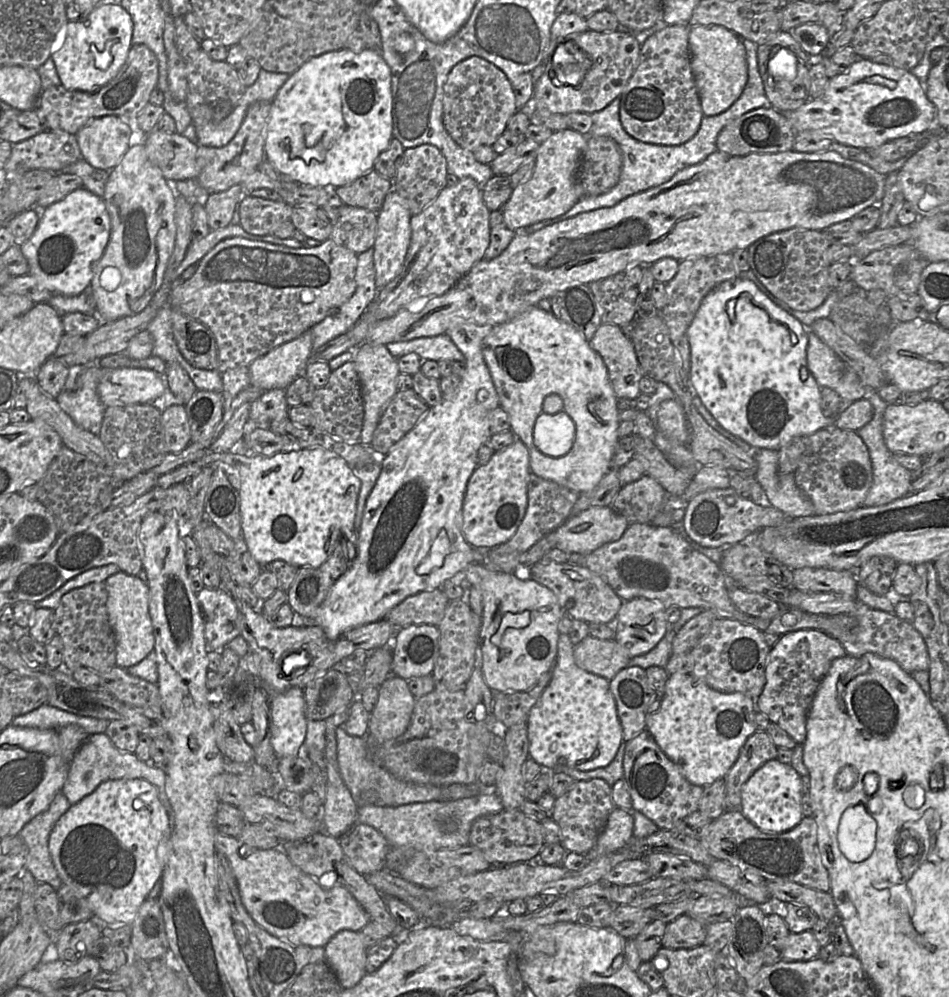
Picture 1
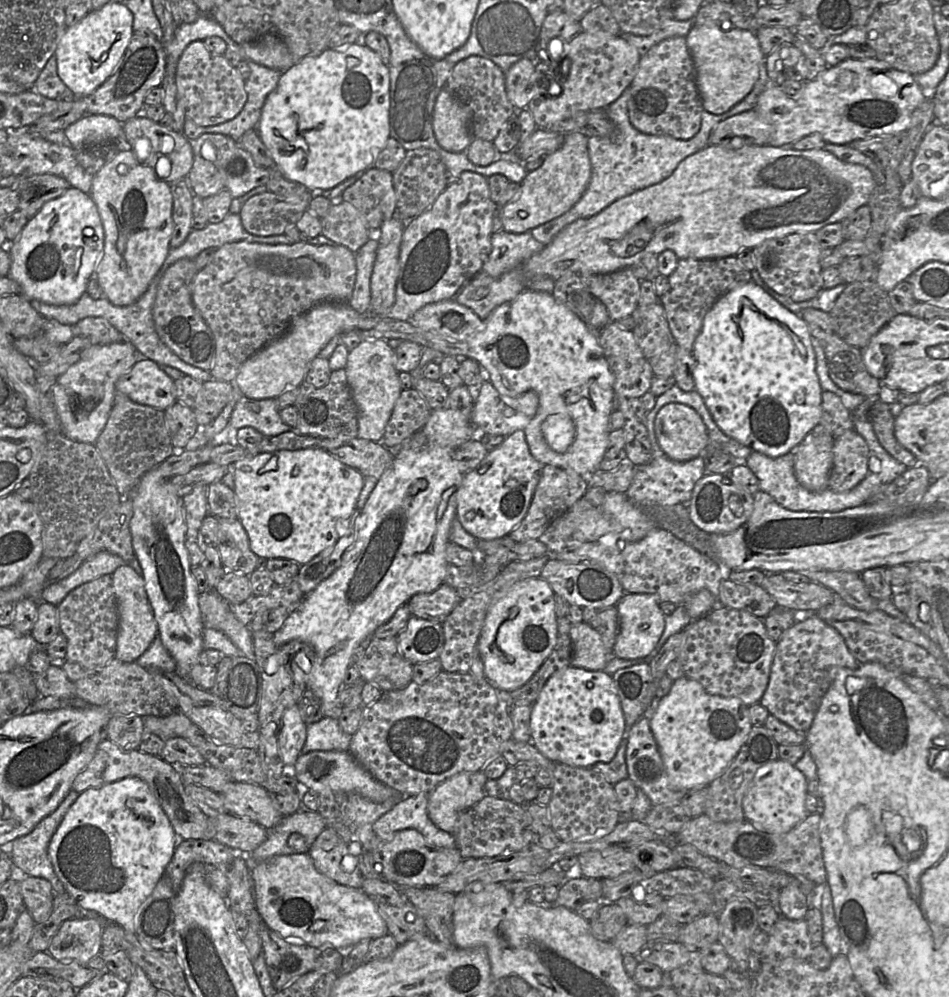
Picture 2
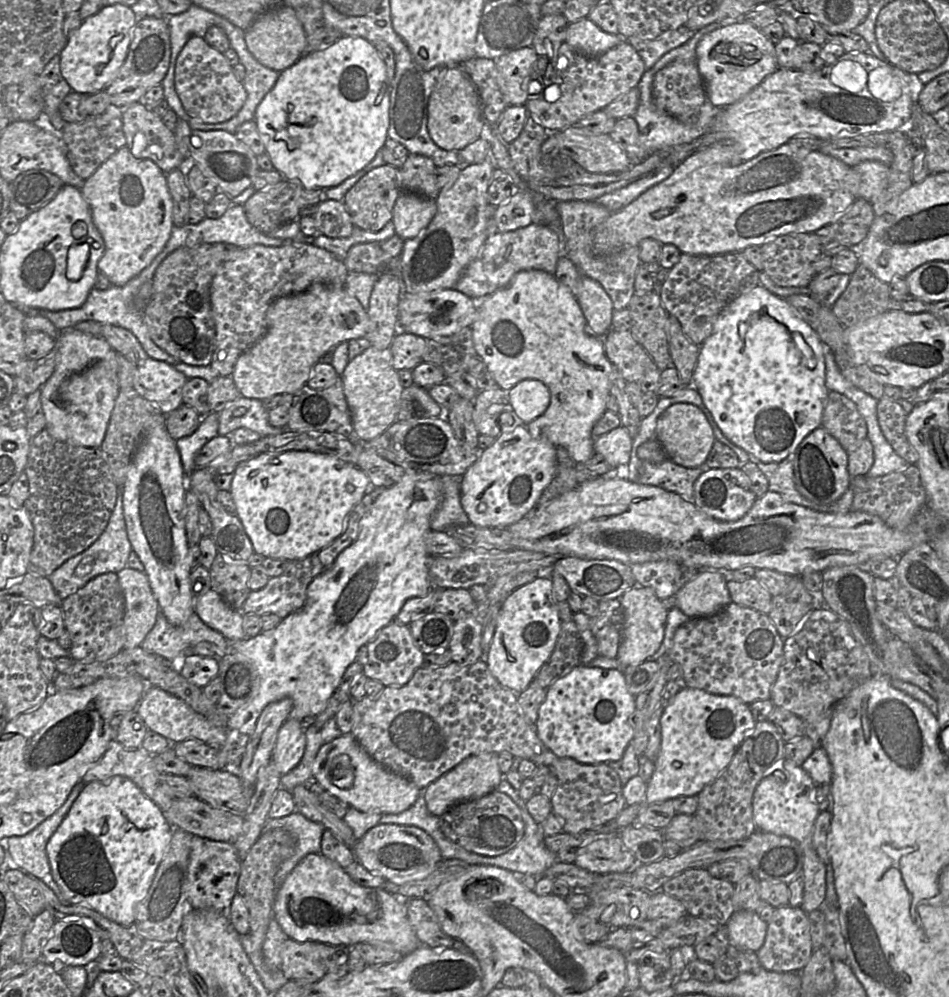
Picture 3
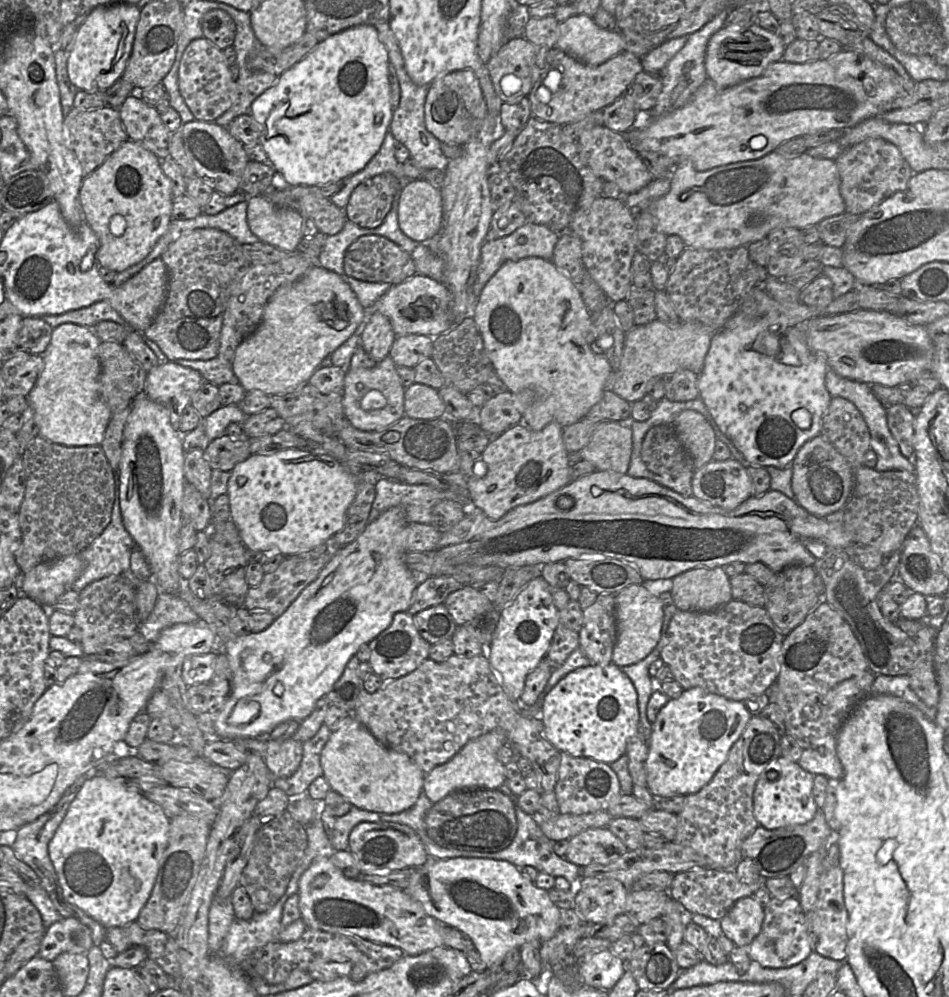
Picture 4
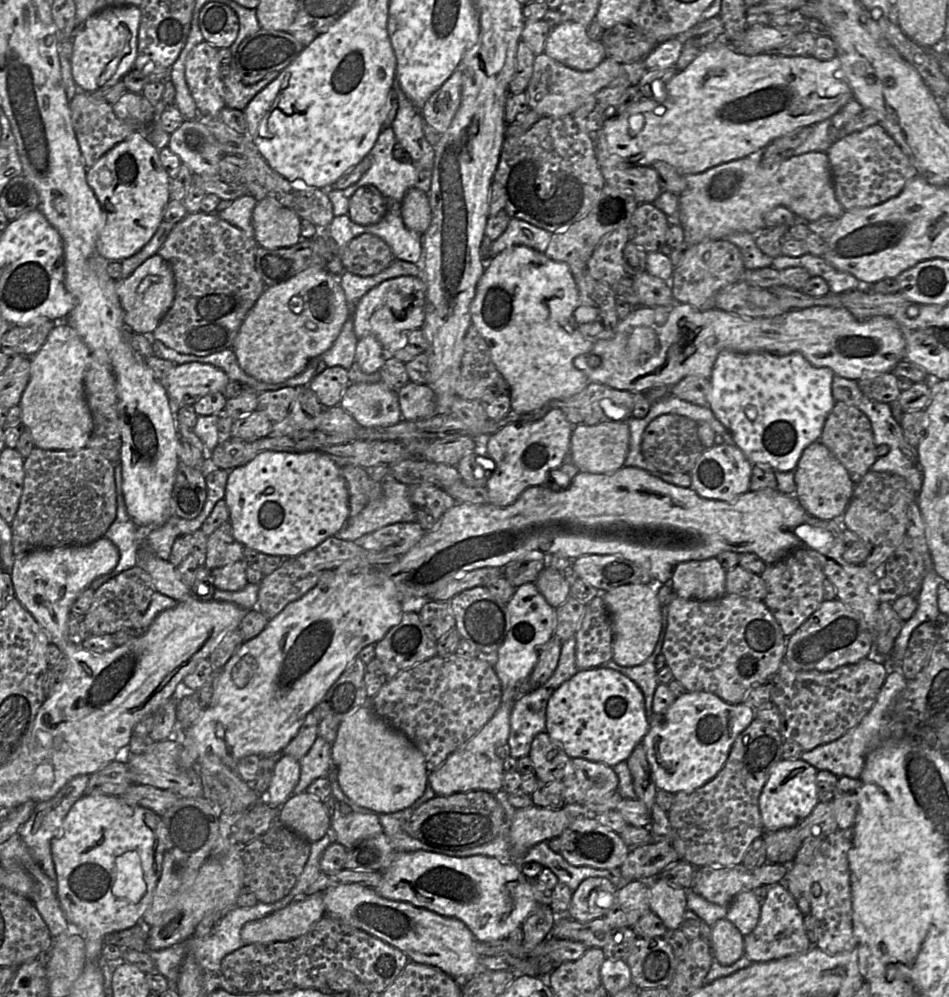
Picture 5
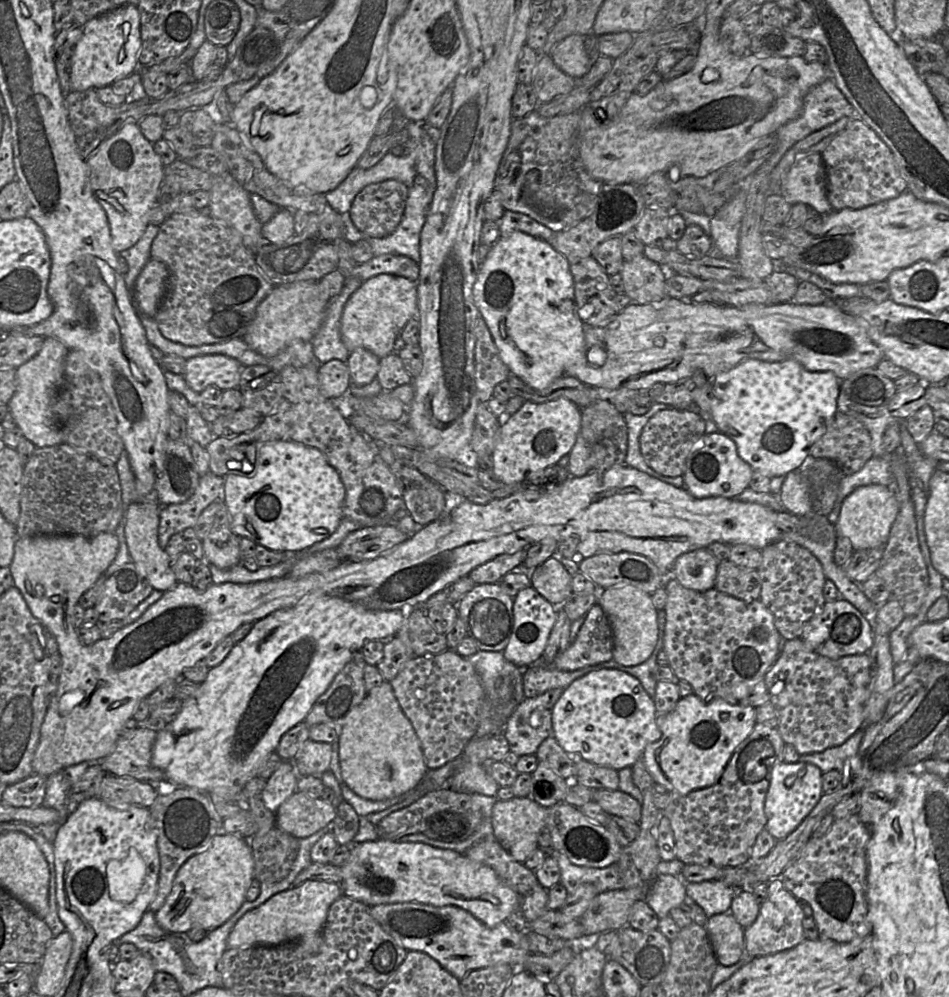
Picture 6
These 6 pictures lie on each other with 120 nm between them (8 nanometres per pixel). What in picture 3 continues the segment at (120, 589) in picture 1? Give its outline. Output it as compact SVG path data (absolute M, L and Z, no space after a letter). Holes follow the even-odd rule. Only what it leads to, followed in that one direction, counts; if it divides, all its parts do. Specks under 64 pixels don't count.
M126 567L117 573L125 598L124 649L140 646L160 612L145 572Z

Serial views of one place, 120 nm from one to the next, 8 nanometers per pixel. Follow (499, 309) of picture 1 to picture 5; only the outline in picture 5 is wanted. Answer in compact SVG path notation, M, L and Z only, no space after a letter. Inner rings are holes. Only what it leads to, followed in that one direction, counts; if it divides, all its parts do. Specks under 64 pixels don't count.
M807 152L772 165L761 165L761 154L719 164L698 174L684 175L686 189L679 196L679 223L692 243L704 240L720 240L735 232L757 235L764 227L764 218L776 206L784 206L797 217L808 222L822 216L840 217L844 208L838 202L833 184L832 170L826 152Z

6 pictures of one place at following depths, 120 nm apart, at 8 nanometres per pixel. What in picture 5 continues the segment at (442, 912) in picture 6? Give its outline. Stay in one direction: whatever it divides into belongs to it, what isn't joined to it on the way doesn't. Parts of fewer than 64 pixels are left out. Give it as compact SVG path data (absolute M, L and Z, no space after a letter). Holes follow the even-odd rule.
M358 883L328 887L322 893L326 914L398 948L408 956L409 961L436 966L459 981L479 972L481 956L476 951L478 941L461 920L442 916L408 902L389 900L380 896L375 888Z

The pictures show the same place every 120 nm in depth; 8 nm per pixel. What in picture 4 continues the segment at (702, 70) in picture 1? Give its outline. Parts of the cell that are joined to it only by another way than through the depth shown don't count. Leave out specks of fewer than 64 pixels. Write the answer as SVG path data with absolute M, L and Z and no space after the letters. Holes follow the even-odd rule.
M725 25L709 39L704 66L707 78L720 88L728 88L751 78L759 77L769 64L783 58L786 46L781 38L760 26Z

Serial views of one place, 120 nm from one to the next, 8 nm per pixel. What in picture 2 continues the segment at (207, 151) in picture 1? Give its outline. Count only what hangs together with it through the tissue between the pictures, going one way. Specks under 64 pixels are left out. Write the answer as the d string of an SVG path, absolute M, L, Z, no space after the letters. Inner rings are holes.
M201 155L194 156L194 163L185 179L188 180L192 193L203 199L225 189L223 176L212 162Z

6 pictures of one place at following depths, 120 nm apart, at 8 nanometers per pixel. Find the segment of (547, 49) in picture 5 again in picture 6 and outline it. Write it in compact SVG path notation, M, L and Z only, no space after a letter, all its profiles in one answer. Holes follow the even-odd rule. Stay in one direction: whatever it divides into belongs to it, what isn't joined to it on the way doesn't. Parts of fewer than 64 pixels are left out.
M577 34L558 42L548 55L557 68L573 78L584 76L592 64L585 51L583 36Z

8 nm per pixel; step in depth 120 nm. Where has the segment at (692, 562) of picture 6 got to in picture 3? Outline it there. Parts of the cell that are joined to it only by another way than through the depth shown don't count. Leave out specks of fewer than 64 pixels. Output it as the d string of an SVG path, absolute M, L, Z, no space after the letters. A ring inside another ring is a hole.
M702 570L676 594L676 607L690 618L711 616L731 603L726 571Z

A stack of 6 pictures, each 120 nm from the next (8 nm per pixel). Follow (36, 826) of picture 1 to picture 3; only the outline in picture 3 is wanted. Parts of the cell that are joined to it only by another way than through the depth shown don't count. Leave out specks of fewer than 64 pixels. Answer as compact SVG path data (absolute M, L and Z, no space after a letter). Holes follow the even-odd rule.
M78 782L71 790L63 805L51 816L45 819L32 831L23 836L8 837L8 851L19 869L31 877L36 877L48 886L62 904L72 904L66 901L64 895L52 877L50 864L46 854L46 844L76 800L84 783Z

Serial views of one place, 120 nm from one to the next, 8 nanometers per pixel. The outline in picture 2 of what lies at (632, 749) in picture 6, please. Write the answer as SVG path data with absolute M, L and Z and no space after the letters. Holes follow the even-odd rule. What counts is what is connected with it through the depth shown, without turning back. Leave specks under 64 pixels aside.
M571 664L556 671L545 682L532 705L530 730L532 744L552 761L574 767L610 762L625 730L625 719L612 675Z

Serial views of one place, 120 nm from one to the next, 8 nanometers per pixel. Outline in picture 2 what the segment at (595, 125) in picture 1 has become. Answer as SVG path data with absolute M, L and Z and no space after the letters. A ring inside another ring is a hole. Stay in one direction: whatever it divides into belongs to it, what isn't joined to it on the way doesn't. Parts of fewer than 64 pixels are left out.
M763 63L759 78L751 92L741 102L723 114L716 115L703 110L700 130L693 138L688 140L665 135L644 134L635 129L628 116L630 88L626 89L615 102L605 109L607 118L615 127L613 135L609 137L592 136L588 139L592 174L583 196L569 211L537 226L531 231L531 234L539 242L548 245L560 231L572 222L592 217L618 199L665 180L685 158L709 145L710 133L720 122L745 111L754 110L760 94L767 86L768 74L766 64Z

